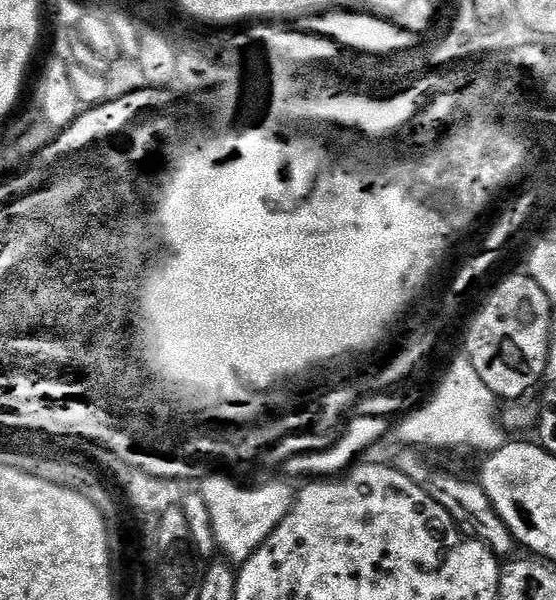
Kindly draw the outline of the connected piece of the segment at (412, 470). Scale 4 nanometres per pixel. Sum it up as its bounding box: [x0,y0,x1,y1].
[393,447,517,559]

